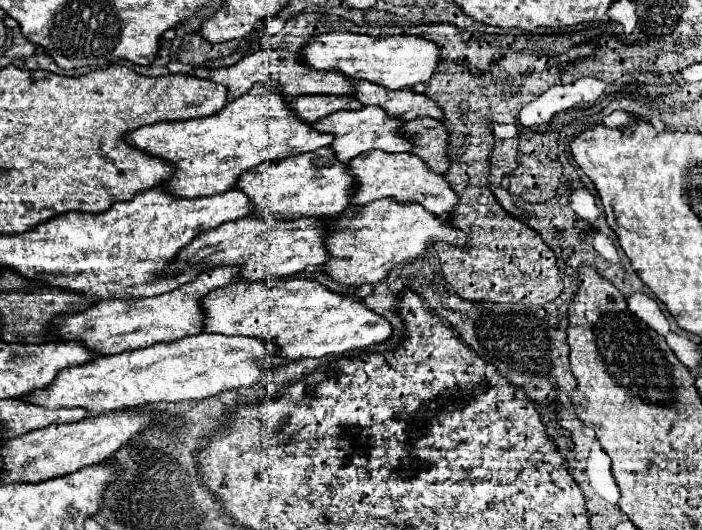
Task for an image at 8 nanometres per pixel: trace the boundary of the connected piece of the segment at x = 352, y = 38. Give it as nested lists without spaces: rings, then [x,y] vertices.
[[[335,31],[311,39],[303,47],[301,59],[317,71],[337,69],[351,79],[367,79],[387,89],[409,89],[417,83],[427,83],[431,79],[437,65],[441,63],[441,49],[433,41],[417,35],[371,37],[349,31]]]

